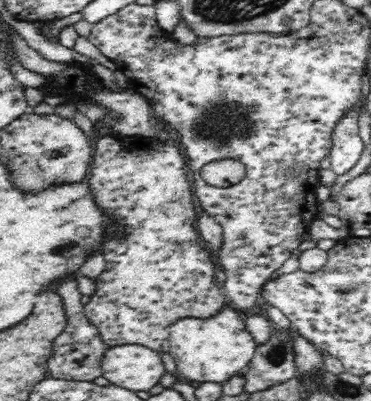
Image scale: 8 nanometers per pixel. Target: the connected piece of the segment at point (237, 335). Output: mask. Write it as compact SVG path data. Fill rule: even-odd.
M230 304L208 319L177 319L172 323L171 331L169 353L175 361L180 378L195 385L206 381L228 381L232 375L244 372L256 352L257 343L246 329L245 320Z

